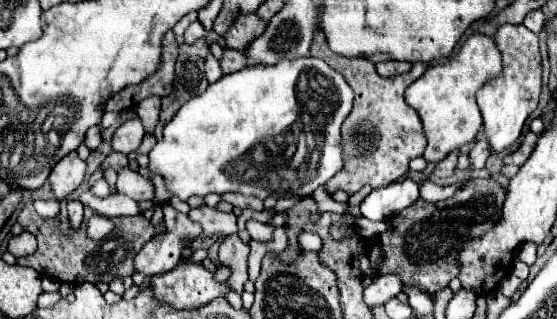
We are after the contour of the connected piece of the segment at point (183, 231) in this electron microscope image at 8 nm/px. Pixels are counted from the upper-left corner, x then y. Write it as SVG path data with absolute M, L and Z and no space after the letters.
M163 203L165 231L157 233L153 241L149 241L141 253L135 257L135 271L145 275L159 275L171 271L187 247L189 241L201 235L201 227L189 219L189 215L179 213L171 203Z

